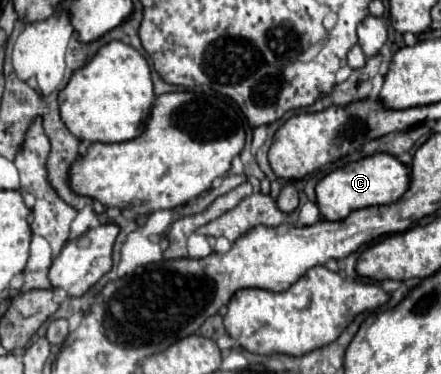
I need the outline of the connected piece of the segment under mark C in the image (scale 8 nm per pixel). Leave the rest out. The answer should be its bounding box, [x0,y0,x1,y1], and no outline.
[315,153,411,221]

